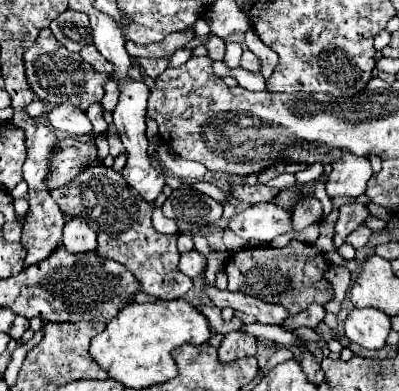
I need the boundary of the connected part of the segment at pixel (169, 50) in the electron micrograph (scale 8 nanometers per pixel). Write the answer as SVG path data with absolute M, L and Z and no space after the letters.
M188 27L186 31L170 33L162 43L150 43L150 45L136 45L132 41L126 41L126 51L130 57L170 57L174 51L186 47L194 39L194 27Z

